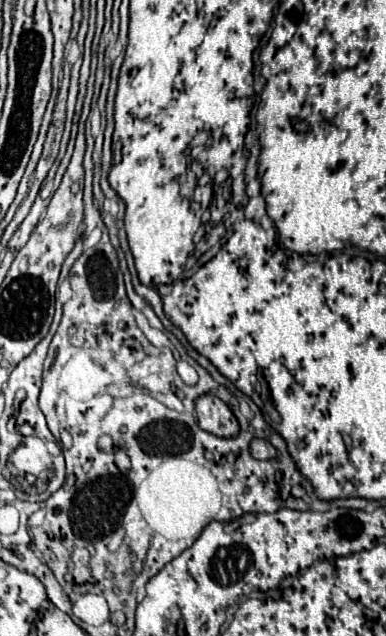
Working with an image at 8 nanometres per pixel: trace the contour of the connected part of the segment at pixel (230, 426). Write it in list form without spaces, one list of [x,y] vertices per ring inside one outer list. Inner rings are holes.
[[[207,393],[203,397],[197,397],[195,411],[199,419],[199,427],[203,431],[209,431],[217,437],[233,437],[239,431],[239,423],[231,409],[215,395]]]

